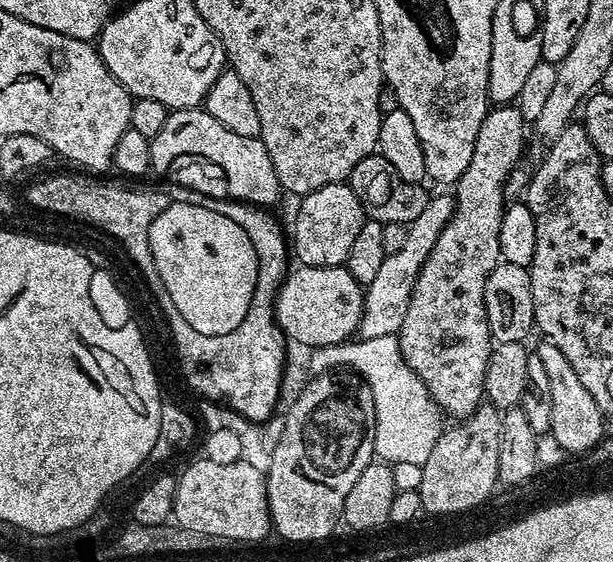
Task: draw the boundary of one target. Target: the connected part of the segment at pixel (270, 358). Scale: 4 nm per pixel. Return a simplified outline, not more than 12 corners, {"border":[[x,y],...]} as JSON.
{"border":[[226,198],[258,277],[226,337],[226,397],[251,422],[275,415],[288,340],[274,315],[288,240],[269,211]]}

